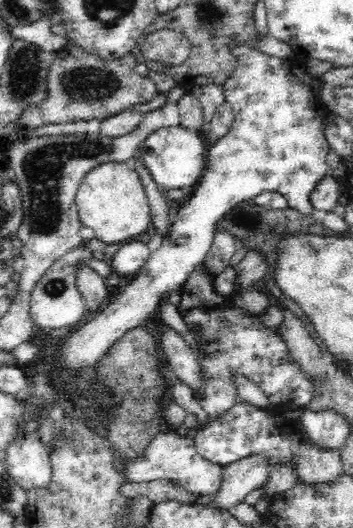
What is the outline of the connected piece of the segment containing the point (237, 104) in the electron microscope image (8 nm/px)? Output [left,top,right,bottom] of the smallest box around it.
[54,42,330,373]

